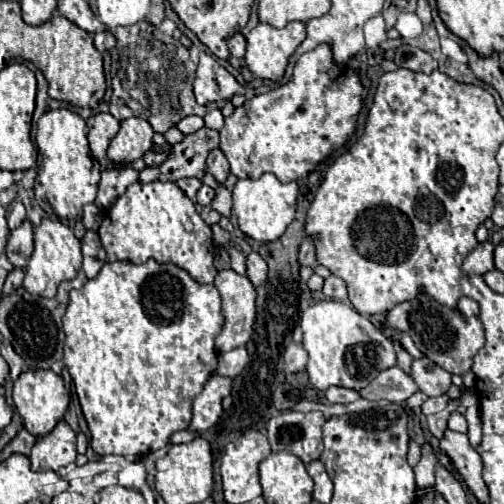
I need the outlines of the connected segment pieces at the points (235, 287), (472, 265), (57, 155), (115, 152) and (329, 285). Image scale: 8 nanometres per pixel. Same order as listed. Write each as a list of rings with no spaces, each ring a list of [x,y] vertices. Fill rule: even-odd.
[[[220,270],[214,278],[214,286],[218,288],[220,296],[222,296],[222,310],[224,310],[224,330],[220,332],[220,336],[216,338],[216,348],[218,352],[228,352],[240,346],[246,346],[246,342],[252,336],[252,326],[254,326],[254,316],[256,316],[256,288],[250,282],[248,276],[240,276],[234,270]]]
[[[490,240],[478,244],[462,264],[462,270],[466,274],[486,274],[492,268],[494,268],[494,244]]]
[[[68,108],[48,110],[38,120],[36,146],[42,158],[42,164],[34,182],[36,202],[46,214],[54,212],[58,218],[82,216],[82,206],[94,202],[98,182],[100,182],[100,164],[90,152],[86,122],[82,120],[80,114]]]
[[[128,118],[120,122],[118,134],[108,146],[108,160],[114,164],[132,164],[152,148],[152,126],[142,118]]]
[[[330,276],[324,280],[324,296],[326,298],[332,298],[332,300],[346,300],[348,294],[346,294],[346,282],[338,276]]]

